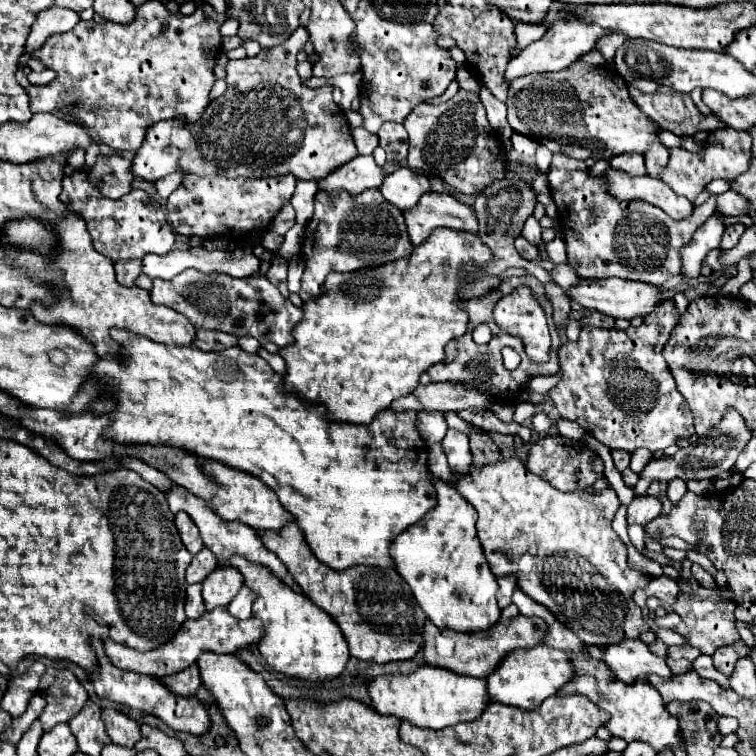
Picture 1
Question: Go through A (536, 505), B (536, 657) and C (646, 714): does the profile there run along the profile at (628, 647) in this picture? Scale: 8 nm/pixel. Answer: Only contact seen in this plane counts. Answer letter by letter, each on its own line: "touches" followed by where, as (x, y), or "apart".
A: touches (621, 641)
B: apart
C: touches (631, 682)

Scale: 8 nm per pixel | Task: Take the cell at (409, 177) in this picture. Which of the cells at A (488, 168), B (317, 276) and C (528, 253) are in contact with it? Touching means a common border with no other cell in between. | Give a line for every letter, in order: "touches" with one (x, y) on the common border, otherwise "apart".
A: touches (417, 171)
B: touches (394, 205)
C: apart

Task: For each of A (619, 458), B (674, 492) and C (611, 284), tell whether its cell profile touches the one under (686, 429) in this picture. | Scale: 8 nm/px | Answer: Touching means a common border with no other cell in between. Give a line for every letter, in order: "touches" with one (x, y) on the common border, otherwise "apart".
A: touches (621, 448)
B: apart
C: touches (657, 307)

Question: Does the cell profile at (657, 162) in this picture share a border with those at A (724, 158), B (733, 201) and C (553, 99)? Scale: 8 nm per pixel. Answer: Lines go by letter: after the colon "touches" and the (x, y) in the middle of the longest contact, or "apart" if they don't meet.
A: touches (666, 163)
B: apart
C: touches (650, 144)

